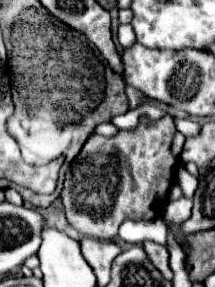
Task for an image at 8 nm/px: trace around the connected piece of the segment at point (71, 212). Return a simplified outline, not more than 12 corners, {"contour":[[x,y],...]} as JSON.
{"contour":[[172,116],[92,134],[60,198],[82,236],[162,216]]}

